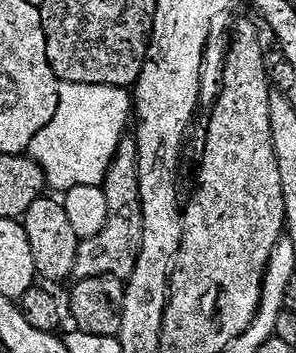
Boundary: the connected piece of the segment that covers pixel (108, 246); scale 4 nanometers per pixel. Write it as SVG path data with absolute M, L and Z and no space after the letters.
M124 137L123 143L117 148L115 160L107 170L107 181L103 183L102 188L105 200L109 204L109 216L101 232L97 232L97 236L80 241L73 274L76 279L108 274L126 280L131 277L137 264L143 235L143 213L139 195L139 153L134 137Z

